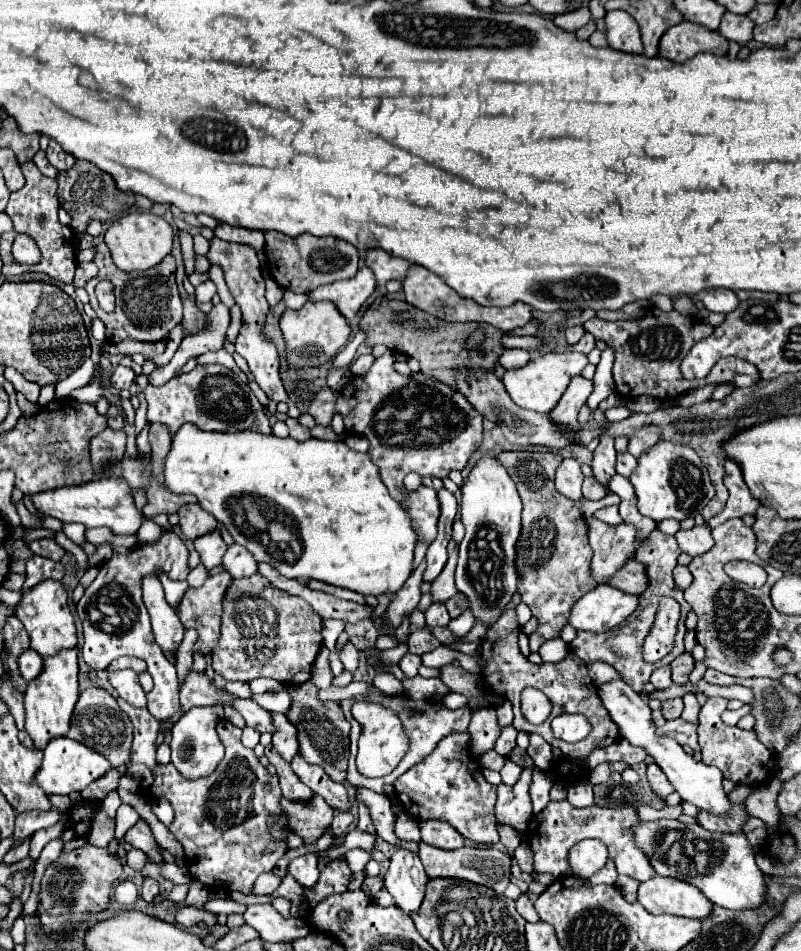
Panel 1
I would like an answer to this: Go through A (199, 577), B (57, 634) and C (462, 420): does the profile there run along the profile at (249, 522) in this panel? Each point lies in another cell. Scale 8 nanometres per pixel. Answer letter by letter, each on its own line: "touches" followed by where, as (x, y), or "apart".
A: apart
B: apart
C: touches (384, 483)

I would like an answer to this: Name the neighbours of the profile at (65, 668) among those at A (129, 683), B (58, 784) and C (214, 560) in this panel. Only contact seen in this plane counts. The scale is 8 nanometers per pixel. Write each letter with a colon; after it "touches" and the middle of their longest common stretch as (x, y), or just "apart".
A: apart
B: touches (53, 739)
C: apart

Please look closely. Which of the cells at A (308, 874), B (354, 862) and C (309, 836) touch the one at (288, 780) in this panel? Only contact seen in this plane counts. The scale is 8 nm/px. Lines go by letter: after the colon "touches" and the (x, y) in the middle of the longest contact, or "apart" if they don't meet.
A: apart
B: apart
C: touches (297, 801)

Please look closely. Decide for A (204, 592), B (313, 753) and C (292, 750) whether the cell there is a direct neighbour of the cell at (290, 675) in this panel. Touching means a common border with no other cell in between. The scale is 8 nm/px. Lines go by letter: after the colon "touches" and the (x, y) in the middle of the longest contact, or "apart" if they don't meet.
A: touches (221, 617)
B: touches (299, 683)
C: apart

